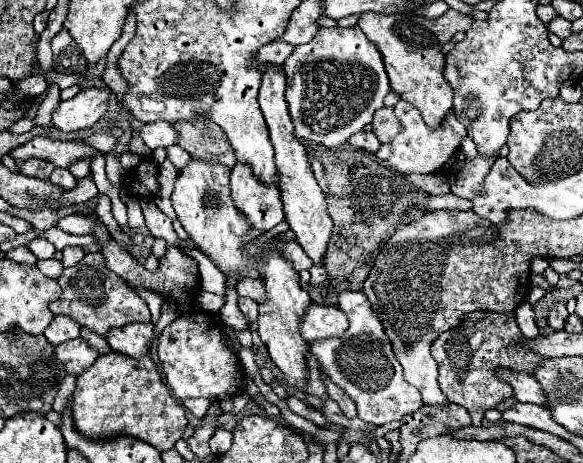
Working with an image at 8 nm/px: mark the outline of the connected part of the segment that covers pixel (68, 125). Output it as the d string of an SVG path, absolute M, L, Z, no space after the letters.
M88 88L74 98L60 102L52 114L52 126L60 132L80 132L92 128L108 108L108 90Z

